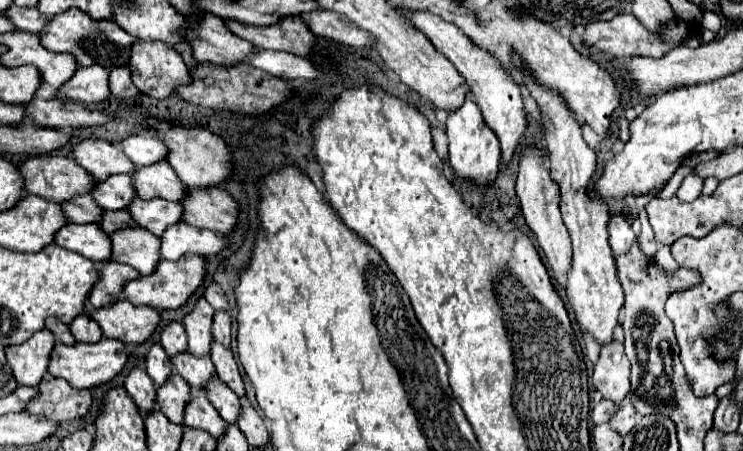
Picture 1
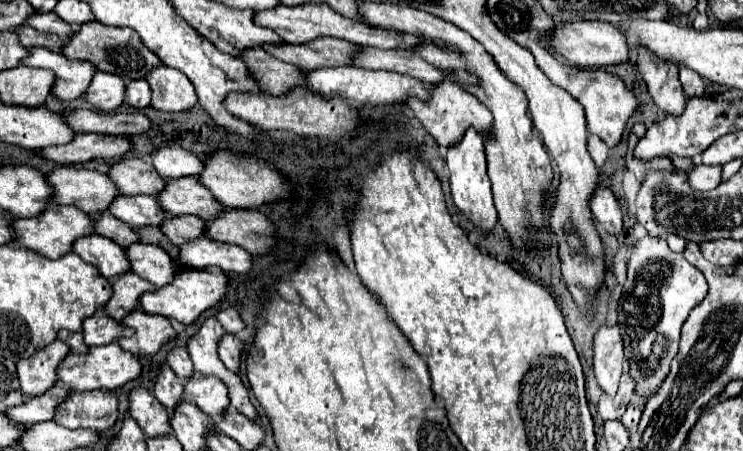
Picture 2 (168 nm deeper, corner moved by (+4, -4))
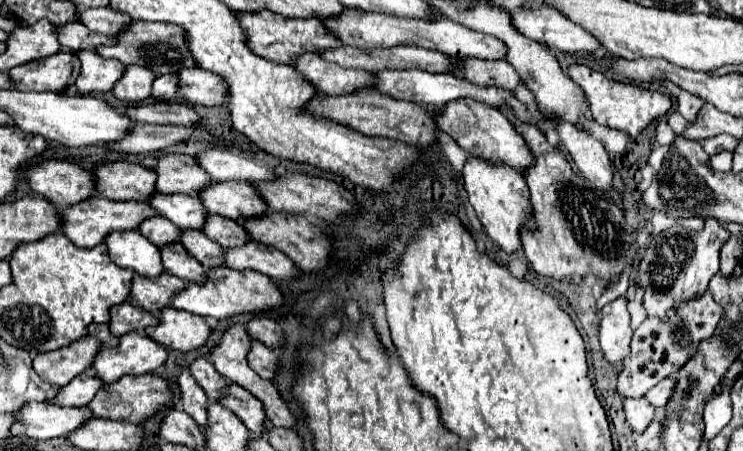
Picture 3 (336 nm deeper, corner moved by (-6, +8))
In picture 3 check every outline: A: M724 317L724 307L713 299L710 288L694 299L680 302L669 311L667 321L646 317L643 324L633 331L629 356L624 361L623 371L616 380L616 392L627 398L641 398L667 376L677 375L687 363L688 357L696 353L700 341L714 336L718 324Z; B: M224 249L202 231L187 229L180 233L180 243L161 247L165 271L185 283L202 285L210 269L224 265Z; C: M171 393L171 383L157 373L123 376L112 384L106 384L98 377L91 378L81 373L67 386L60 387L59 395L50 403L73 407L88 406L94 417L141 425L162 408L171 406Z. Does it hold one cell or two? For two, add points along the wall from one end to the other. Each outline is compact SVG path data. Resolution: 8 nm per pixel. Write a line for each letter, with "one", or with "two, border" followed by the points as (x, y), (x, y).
A: one
B: two, border (180, 242), (193, 256), (208, 271)
C: two, border (106, 384), (96, 393), (88, 405)

